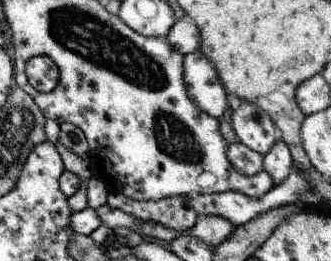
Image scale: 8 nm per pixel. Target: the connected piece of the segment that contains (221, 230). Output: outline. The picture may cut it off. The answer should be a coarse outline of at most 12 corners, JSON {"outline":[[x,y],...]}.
{"outline":[[197,215],[183,234],[206,245],[231,236],[233,224],[217,215]]}

